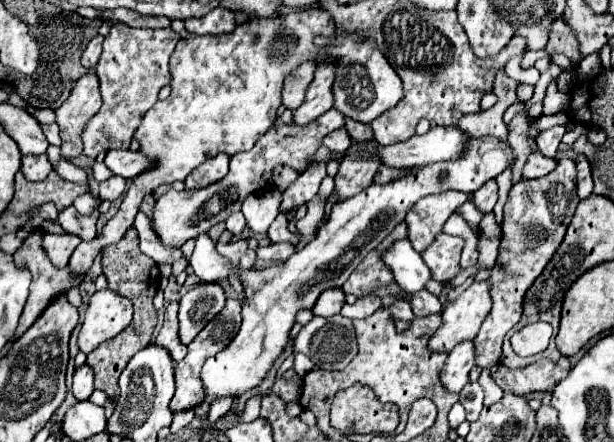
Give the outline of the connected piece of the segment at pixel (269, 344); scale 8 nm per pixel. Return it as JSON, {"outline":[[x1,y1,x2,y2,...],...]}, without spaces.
{"outline":[[494,136,470,140,468,152,454,162,438,162,418,166,410,176,398,178,390,184,372,184,350,200,340,200,332,206,328,224,318,230,318,236,294,252,284,264,270,266,266,270,242,270,240,278,246,286,246,300,242,302,242,326,236,338,206,360,202,368,202,382,206,386,206,398,194,408,196,416,208,414,208,404,218,396,240,396,242,392,258,386,272,362,284,350,288,334,294,326,294,316,300,308,312,308,316,298,332,286,342,286,356,270,362,258,374,250,396,224,400,224,410,206,422,196,462,190,466,194,476,192,484,182,496,178,504,168,512,166,514,152,508,144]]}

